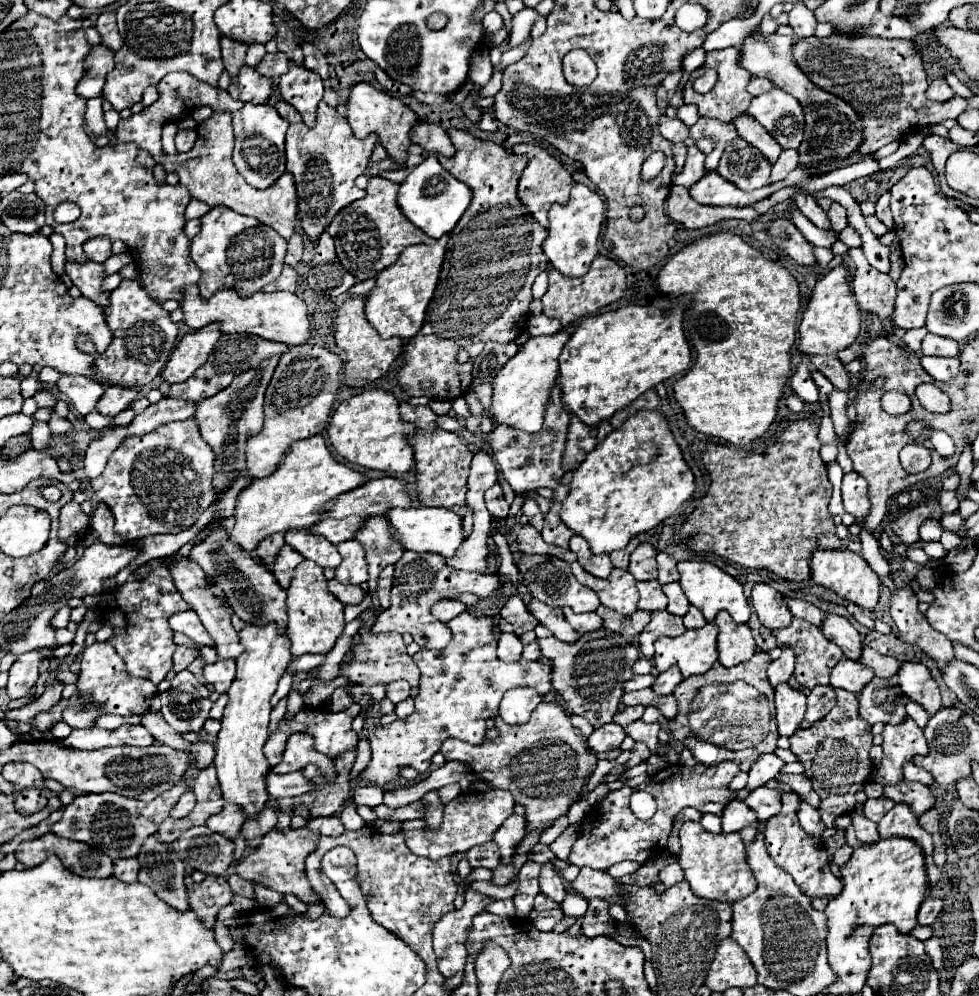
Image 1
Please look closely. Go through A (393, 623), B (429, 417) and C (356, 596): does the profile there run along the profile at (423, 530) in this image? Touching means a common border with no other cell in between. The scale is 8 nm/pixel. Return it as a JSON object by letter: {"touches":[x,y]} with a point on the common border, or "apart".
{"A":{"touches":[426,551]},"B":{"touches":[444,507]},"C":"apart"}

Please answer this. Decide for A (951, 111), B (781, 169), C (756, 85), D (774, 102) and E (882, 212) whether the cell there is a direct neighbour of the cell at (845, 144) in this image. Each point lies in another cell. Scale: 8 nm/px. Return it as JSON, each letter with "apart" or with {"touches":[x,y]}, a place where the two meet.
{"A":{"touches":[830,93]},"B":{"touches":[797,156]},"C":{"touches":[766,78]},"D":{"touches":[802,110]},"E":"apart"}

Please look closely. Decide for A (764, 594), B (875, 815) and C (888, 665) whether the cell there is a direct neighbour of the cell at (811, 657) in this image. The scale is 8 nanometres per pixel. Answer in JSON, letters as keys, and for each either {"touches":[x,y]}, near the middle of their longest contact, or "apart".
{"A":{"touches":[784,627]},"B":"apart","C":"apart"}

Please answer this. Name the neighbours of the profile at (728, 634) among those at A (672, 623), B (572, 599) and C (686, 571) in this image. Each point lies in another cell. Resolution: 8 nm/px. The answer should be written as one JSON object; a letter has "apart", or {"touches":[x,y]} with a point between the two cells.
{"A":"apart","B":"apart","C":{"touches":[730,616]}}

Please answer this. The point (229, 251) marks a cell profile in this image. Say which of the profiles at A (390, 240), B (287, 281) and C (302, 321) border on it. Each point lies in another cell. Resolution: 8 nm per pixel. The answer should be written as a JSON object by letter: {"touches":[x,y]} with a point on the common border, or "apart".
{"A":"apart","B":{"touches":[275,279]},"C":{"touches":[221,289]}}

